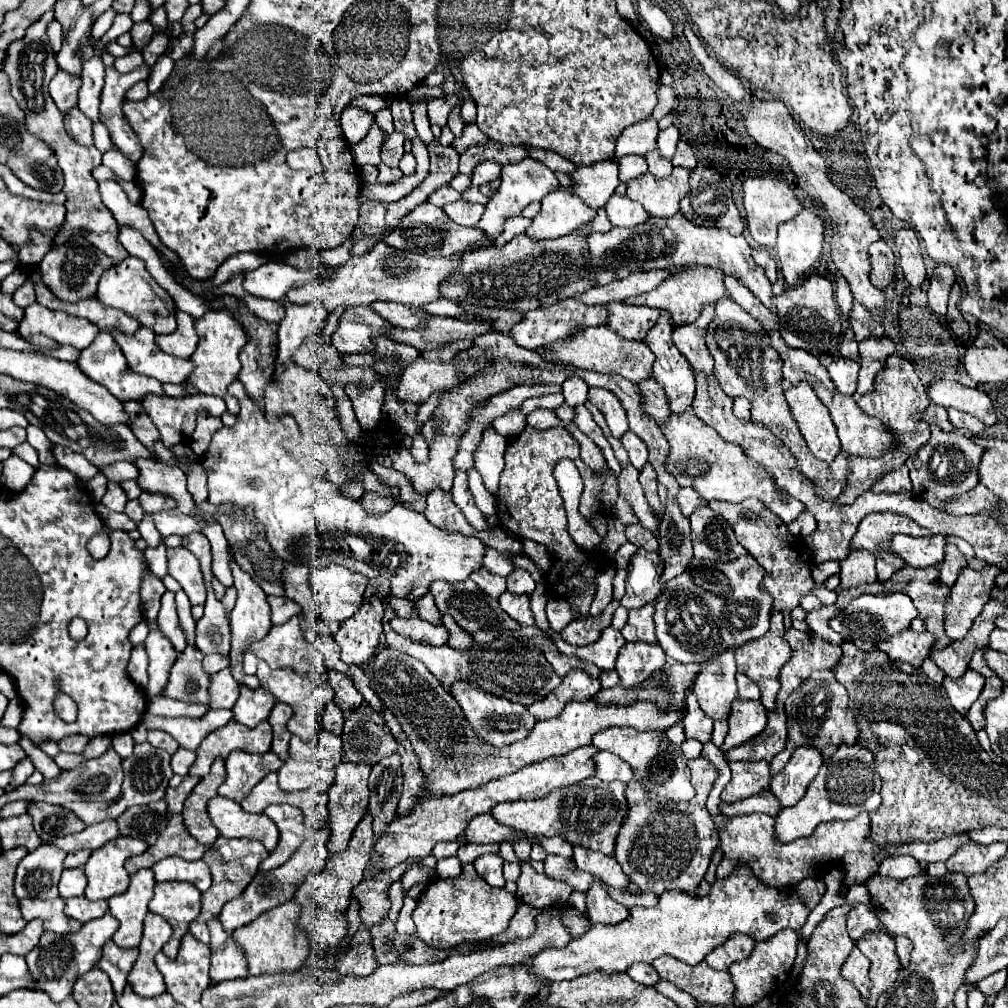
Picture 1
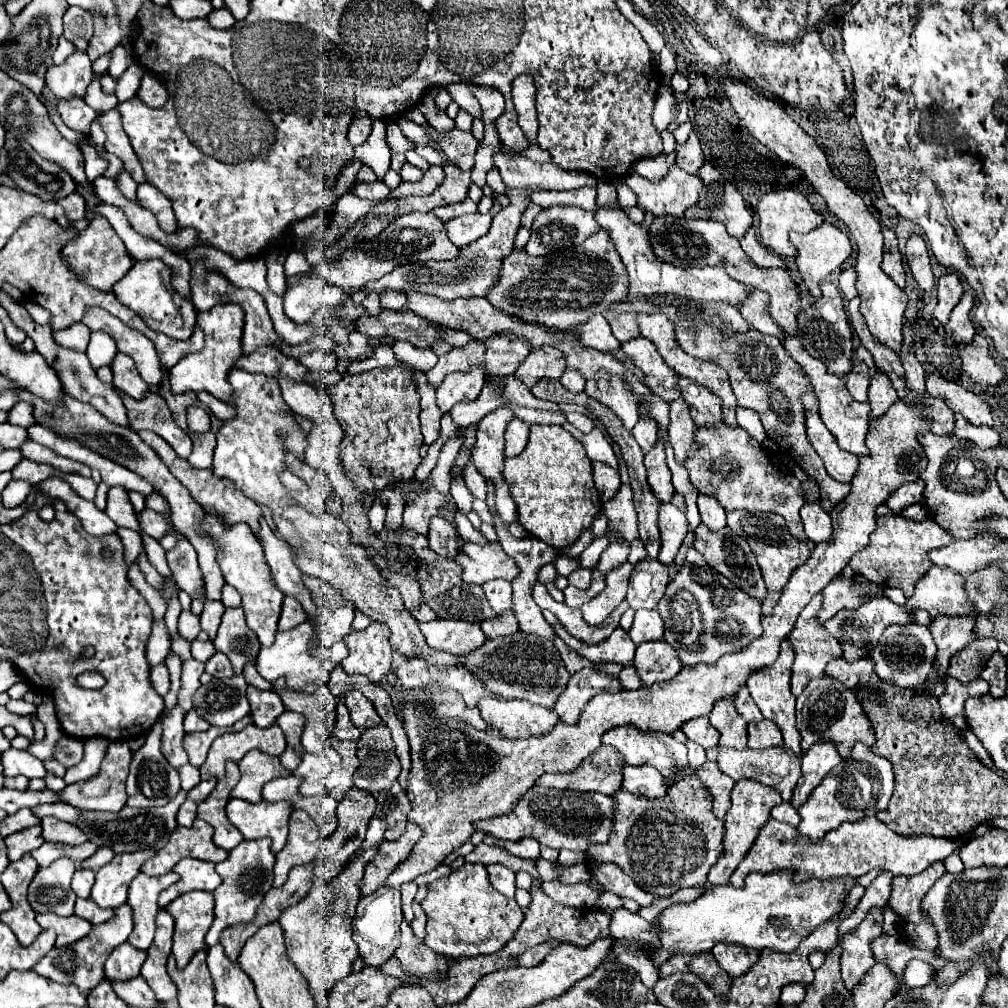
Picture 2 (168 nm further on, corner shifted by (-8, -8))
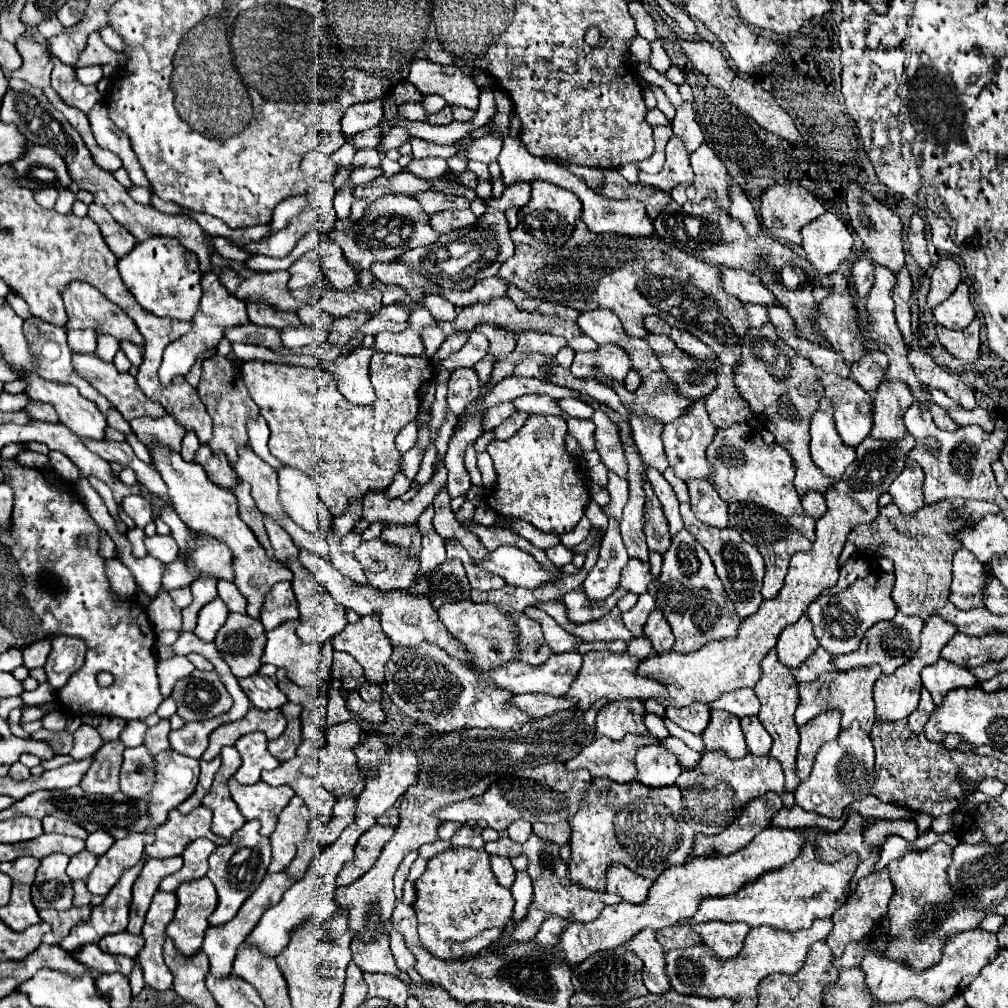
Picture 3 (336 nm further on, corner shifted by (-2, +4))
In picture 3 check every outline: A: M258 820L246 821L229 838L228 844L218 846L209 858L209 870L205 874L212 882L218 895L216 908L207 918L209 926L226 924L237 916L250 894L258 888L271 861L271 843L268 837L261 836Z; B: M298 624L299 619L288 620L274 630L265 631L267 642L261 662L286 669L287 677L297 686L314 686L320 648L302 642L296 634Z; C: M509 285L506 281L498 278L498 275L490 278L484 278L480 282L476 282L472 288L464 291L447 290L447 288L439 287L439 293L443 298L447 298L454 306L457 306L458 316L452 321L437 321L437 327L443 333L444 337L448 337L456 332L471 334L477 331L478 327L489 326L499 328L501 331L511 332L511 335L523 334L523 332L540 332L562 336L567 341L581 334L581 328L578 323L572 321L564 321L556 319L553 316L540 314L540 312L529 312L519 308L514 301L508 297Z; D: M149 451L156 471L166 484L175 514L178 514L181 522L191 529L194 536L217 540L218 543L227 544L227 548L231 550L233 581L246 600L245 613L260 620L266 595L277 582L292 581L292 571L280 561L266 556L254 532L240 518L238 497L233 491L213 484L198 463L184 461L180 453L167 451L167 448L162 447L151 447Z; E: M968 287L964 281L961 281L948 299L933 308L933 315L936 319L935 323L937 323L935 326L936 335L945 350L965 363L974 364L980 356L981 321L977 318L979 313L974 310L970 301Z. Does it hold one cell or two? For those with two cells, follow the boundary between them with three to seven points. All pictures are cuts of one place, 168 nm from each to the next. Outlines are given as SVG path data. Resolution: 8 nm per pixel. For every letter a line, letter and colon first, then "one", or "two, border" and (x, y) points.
A: one
B: one
C: two, border (507, 297), (496, 297), (486, 302), (468, 304), (459, 309)
D: one
E: two, border (977, 318), (960, 330), (949, 329), (939, 323), (937, 324)

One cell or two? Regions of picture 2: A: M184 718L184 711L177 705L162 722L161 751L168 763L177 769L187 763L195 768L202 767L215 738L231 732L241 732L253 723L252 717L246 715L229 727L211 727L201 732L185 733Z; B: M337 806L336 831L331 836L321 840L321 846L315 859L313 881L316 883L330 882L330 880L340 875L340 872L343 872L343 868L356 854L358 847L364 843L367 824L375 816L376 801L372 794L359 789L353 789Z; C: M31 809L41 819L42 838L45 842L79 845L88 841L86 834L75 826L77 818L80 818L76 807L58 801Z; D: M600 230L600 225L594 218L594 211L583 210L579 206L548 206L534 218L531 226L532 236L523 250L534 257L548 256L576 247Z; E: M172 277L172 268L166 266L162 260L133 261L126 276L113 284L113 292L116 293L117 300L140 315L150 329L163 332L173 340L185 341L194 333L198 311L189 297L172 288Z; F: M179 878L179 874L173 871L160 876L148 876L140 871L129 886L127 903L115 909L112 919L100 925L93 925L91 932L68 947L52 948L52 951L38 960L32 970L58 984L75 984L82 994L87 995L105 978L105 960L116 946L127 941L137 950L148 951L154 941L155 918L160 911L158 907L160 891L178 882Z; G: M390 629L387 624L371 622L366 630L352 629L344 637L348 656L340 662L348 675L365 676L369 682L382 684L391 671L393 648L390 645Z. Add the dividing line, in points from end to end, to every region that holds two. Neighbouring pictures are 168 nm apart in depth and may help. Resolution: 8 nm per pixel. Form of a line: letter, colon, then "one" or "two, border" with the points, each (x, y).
A: two, border (185, 733), (182, 738), (182, 746), (189, 762)
B: one
C: two, border (40, 818), (52, 815), (64, 821), (74, 823)
D: one
E: one
F: two, border (126, 903), (131, 907), (132, 912), (132, 928), (127, 940)
G: one

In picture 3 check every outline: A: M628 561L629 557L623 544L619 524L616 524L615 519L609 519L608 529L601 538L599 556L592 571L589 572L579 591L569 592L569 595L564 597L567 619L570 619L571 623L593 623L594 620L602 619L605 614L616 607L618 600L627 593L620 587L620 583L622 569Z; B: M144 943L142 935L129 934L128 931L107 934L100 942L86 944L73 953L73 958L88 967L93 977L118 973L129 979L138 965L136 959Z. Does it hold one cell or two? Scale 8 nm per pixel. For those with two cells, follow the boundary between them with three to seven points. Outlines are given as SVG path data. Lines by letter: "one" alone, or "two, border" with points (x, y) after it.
A: two, border (619, 585), (609, 596), (600, 602), (591, 602), (581, 592), (581, 588)
B: two, border (97, 943), (103, 951), (126, 955), (135, 960)

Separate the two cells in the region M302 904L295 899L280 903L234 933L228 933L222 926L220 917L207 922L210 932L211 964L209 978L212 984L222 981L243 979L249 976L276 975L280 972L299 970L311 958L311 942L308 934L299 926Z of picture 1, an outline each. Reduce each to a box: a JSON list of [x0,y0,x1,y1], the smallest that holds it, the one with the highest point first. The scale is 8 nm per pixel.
[[233,899,311,975],[207,917,248,984]]

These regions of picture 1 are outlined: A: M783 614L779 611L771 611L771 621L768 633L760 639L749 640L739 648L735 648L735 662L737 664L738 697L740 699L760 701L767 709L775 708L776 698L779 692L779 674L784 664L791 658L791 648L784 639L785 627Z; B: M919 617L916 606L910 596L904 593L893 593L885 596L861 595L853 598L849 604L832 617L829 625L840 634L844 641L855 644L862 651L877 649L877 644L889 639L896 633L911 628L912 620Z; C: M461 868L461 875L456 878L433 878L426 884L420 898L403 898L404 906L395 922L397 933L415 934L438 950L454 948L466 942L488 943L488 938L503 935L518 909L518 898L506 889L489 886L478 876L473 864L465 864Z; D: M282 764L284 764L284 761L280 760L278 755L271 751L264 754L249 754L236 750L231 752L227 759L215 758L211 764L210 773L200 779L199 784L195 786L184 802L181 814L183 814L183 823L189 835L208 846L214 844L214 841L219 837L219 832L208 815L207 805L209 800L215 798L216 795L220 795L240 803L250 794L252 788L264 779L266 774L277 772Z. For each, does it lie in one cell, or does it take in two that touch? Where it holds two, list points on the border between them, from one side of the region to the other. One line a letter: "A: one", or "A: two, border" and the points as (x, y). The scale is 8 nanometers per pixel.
A: two, border (737, 672), (744, 673), (757, 685), (760, 691), (760, 700)
B: one
C: two, border (417, 899), (411, 914), (415, 933)
D: two, border (225, 759), (225, 779), (217, 788), (217, 794)

